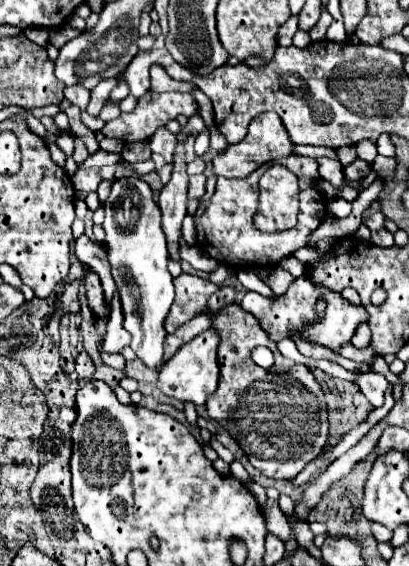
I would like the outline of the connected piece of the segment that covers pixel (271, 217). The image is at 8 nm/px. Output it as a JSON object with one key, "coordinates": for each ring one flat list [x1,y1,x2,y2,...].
{"coordinates":[[272,166,259,181,260,197,256,210,256,228,278,232,296,225,299,211,299,186,296,176,284,166]]}

